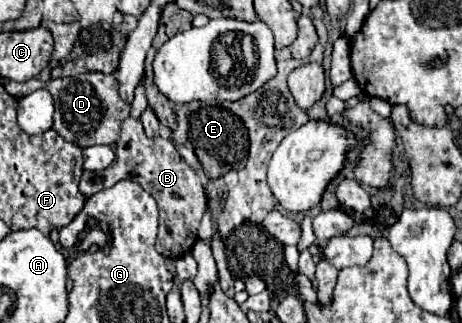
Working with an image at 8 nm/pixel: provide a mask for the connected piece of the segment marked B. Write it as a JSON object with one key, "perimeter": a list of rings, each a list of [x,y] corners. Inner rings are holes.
{"perimeter":[[[129,116],[121,124],[121,136],[115,144],[115,160],[103,172],[83,172],[79,190],[85,198],[95,196],[95,192],[115,186],[119,180],[135,180],[145,192],[149,192],[159,206],[159,234],[155,250],[165,258],[181,258],[193,250],[197,242],[197,228],[201,224],[203,212],[207,210],[205,188],[197,172],[181,158],[171,140],[161,136],[149,138],[137,118]]]}

